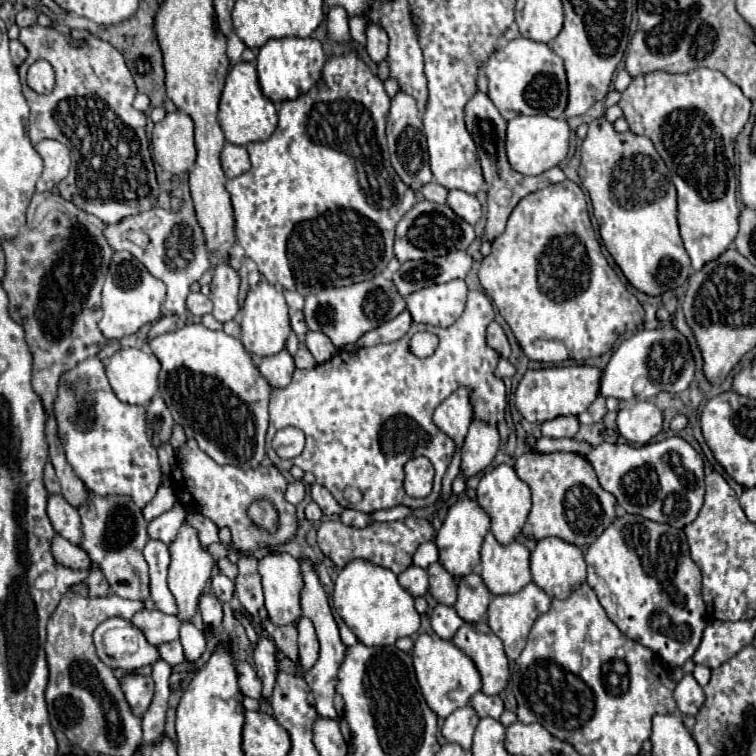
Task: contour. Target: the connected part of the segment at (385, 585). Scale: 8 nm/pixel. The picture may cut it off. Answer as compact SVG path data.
M352 559L340 569L332 593L334 609L364 645L394 645L398 637L418 631L420 615L414 609L414 597L400 587L398 577L368 559Z

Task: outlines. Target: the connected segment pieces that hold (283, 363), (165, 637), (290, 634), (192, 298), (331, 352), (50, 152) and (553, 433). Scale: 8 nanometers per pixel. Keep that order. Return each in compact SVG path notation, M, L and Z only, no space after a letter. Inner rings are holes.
M286 349L272 357L264 357L258 369L272 389L286 387L292 381L292 373L296 371L294 359L290 357L290 353Z
M142 609L132 617L132 623L138 629L142 629L142 633L152 645L162 645L162 643L170 643L178 639L180 619L176 615Z
M261 618L261 623L268 633L272 635L276 647L280 651L286 653L286 657L290 657L292 661L296 661L296 623L290 625L274 625L268 618Z
M190 293L188 295L188 311L194 317L202 317L206 313L212 313L212 301L210 301L210 297L206 297L202 293Z
M308 331L306 337L304 337L304 341L306 341L306 347L310 349L310 353L314 355L314 359L318 363L326 363L326 361L330 361L338 353L338 349L334 347L334 343L324 333Z
M42 139L34 147L44 159L44 171L36 183L36 191L54 191L56 185L68 175L70 149L56 139Z
M556 417L552 421L542 423L542 437L550 439L572 439L578 431L576 417Z

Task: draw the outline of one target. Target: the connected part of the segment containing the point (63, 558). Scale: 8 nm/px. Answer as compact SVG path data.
M54 535L54 539L52 539L52 555L60 565L66 565L72 569L88 569L90 567L88 553L80 545L74 545L60 535Z

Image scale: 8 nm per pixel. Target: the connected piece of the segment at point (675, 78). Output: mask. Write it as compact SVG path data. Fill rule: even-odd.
M696 69L684 75L672 75L664 71L634 77L628 89L622 93L618 105L630 129L638 135L652 139L660 157L670 169L676 185L678 225L680 235L692 259L694 271L700 271L706 263L718 259L734 243L738 235L738 203L736 203L736 171L734 171L734 141L750 115L750 99L744 97L740 87L728 81L720 71Z

